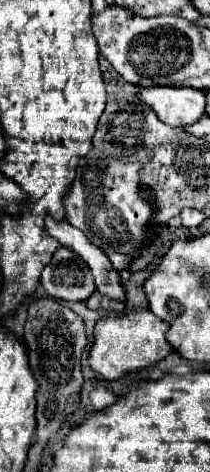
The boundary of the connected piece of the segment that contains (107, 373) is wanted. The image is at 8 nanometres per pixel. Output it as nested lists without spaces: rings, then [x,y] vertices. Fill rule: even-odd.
[[[139,309],[129,315],[103,319],[95,325],[95,341],[89,353],[89,365],[107,381],[117,381],[127,373],[155,365],[163,361],[169,353],[173,353],[173,347],[165,339],[167,331],[169,323],[149,313],[149,309]]]

